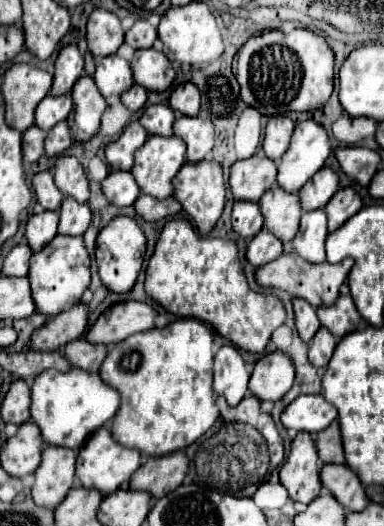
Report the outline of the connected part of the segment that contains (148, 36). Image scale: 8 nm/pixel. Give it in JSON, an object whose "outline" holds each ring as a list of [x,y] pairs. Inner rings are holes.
{"outline":[[[138,19],[126,33],[126,43],[132,49],[148,49],[152,47],[152,43],[156,41],[158,33],[156,29],[146,21],[146,19]]]}

